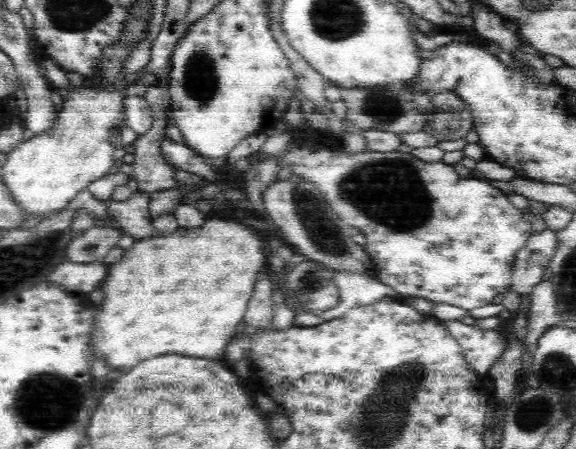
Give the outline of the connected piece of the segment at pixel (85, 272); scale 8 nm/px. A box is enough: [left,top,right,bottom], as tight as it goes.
[45,261,109,296]

